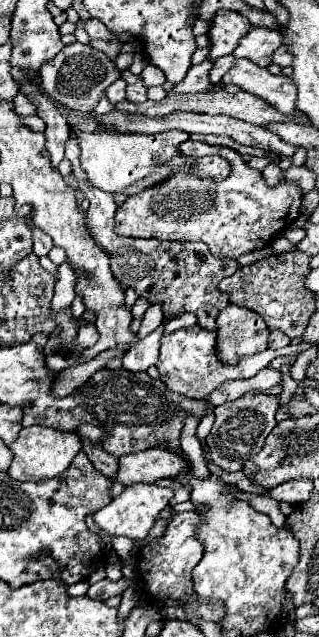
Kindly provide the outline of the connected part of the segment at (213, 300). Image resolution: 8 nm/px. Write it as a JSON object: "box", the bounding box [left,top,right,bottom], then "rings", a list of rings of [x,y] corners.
{"box":[78,180,238,330],"rings":[[[78,180],[78,188],[84,194],[84,198],[90,202],[90,208],[86,212],[86,224],[94,240],[100,244],[100,248],[110,256],[110,268],[114,272],[114,278],[124,286],[132,286],[140,298],[150,300],[150,304],[162,304],[164,314],[180,316],[184,312],[194,312],[198,316],[198,324],[206,330],[216,330],[216,314],[228,306],[228,294],[218,290],[218,282],[238,270],[238,262],[232,258],[214,258],[210,250],[202,242],[170,242],[170,240],[140,240],[140,238],[124,238],[114,232],[114,208],[116,202],[112,194],[104,194],[102,190],[96,190],[88,180]]]}

